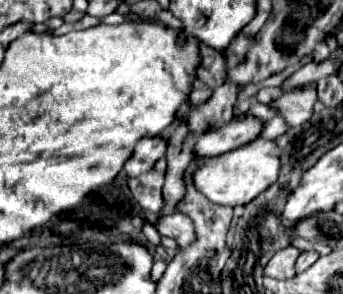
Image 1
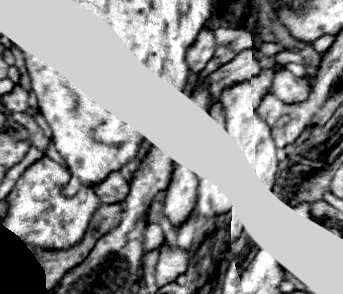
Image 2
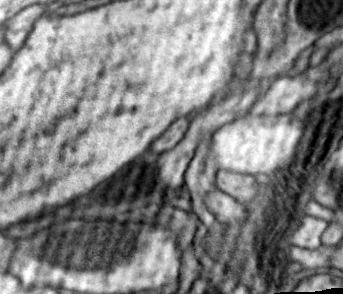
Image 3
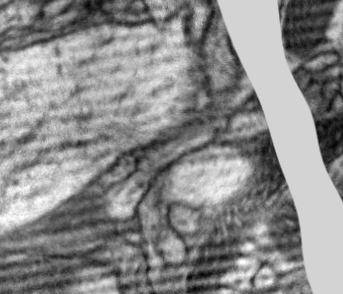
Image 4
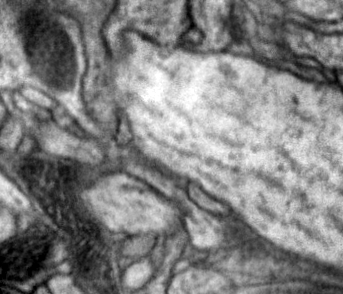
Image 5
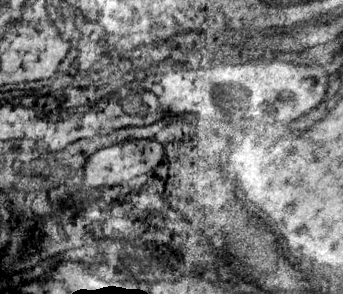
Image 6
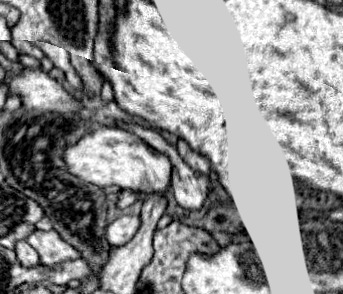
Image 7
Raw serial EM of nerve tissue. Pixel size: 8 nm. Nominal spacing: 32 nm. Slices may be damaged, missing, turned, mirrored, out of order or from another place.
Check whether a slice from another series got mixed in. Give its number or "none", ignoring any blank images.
6

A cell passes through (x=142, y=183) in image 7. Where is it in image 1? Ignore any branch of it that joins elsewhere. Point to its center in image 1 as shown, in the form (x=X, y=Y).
(x=236, y=178)

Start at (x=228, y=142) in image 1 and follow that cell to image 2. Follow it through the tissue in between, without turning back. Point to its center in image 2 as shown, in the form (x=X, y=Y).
(x=179, y=205)

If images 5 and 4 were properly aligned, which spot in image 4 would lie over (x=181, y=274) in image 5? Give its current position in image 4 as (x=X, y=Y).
(x=136, y=248)

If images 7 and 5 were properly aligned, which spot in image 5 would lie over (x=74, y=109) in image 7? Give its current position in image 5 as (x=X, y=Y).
(x=88, y=155)

